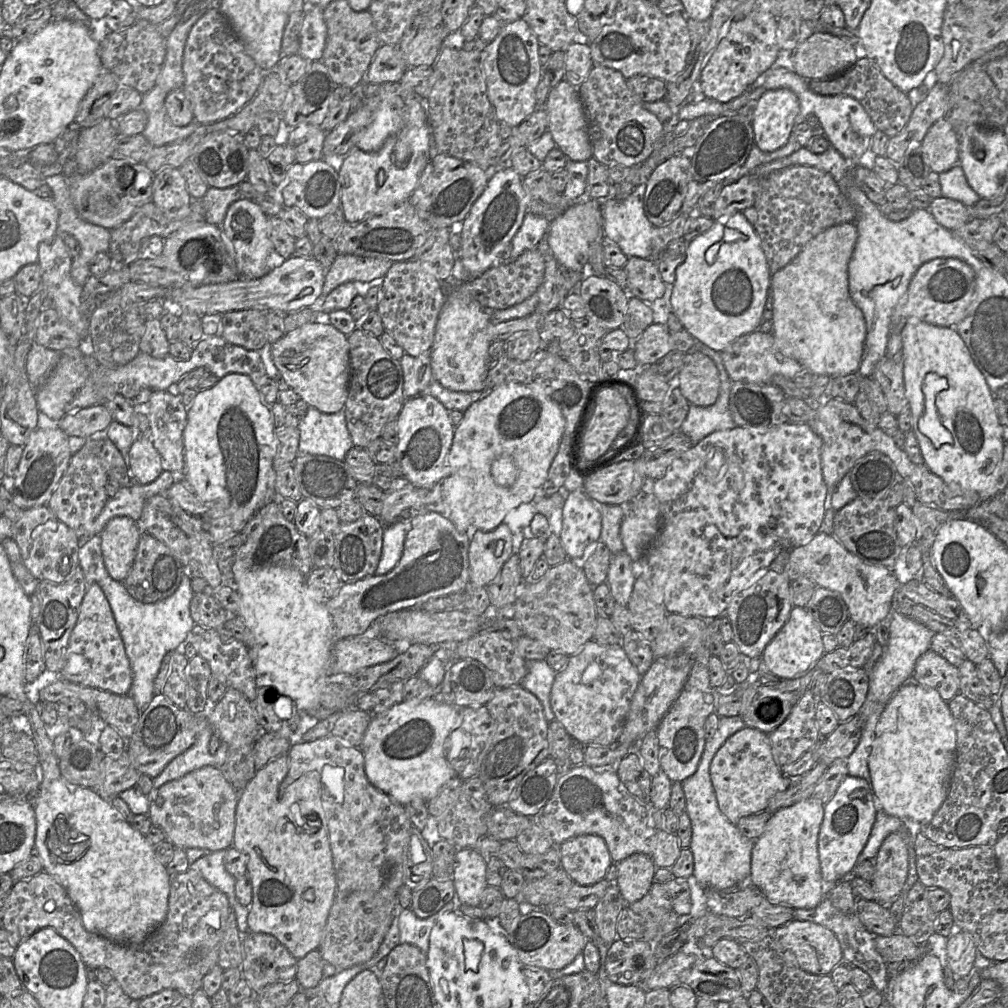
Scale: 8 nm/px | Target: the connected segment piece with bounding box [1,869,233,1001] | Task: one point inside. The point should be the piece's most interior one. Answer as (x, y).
(185, 947)

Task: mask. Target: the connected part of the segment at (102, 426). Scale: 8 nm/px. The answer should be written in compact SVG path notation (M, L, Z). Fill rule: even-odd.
M99 404L83 408L76 413L69 413L58 422L58 428L68 437L88 438L106 431L112 421L113 418L107 408Z

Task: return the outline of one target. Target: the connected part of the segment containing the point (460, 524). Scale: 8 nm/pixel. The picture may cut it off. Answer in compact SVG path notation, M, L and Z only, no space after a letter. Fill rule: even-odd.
M509 382L488 393L468 407L462 421L455 427L453 442L445 460L445 477L441 481L444 503L444 514L441 515L449 519L458 531L470 532L472 536L475 530L493 531L503 523L509 511L533 500L547 478L565 430L565 418L560 408L538 385ZM503 455L510 456L518 469L517 479L510 487L498 486L491 475L492 462Z

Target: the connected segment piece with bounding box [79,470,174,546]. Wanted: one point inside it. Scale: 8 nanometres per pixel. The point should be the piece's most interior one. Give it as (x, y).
(128, 501)

